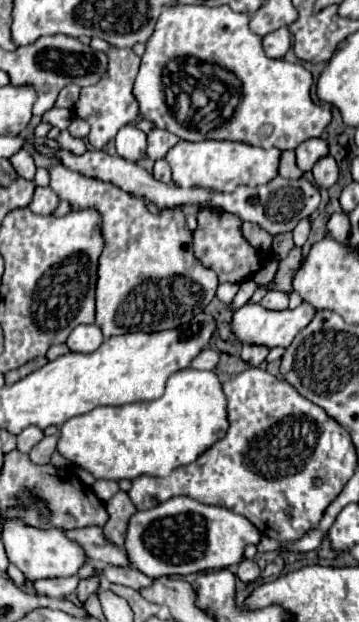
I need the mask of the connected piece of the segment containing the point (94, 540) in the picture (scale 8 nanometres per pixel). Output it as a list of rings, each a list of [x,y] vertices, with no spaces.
[[[84,527],[76,531],[64,531],[68,539],[76,541],[88,559],[96,561],[98,565],[120,565],[120,567],[130,567],[130,561],[124,551],[114,547],[112,543],[106,541],[104,533],[100,527]]]

